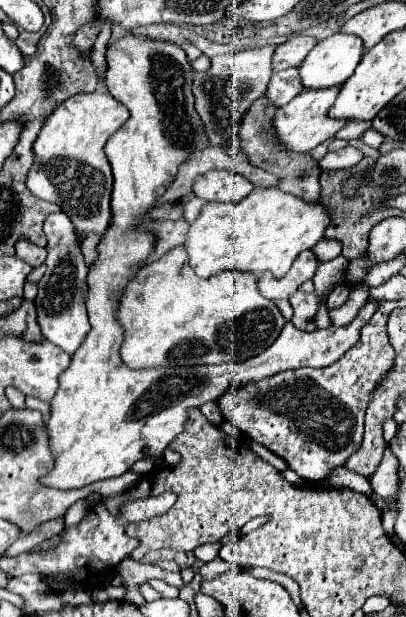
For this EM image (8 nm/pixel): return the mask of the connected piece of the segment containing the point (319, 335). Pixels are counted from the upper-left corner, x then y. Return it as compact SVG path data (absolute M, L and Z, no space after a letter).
M125 36L107 50L107 66L109 66L105 76L107 88L113 98L117 98L121 104L129 108L131 118L109 138L105 146L105 154L109 158L115 176L113 196L111 196L113 216L107 228L107 236L103 236L103 244L99 244L99 260L95 260L95 268L89 268L87 312L89 312L91 330L85 336L81 348L73 354L71 366L59 376L59 390L55 394L55 400L51 400L51 418L47 420L55 468L41 478L41 484L59 490L83 488L97 480L121 476L131 468L131 464L135 464L145 456L155 456L162 460L163 450L169 446L169 442L175 436L183 432L189 410L199 408L205 402L217 402L217 398L223 396L229 388L239 390L251 382L299 366L323 368L329 366L331 362L337 362L349 348L357 344L363 324L367 324L367 320L371 320L371 316L379 308L375 300L367 300L365 306L353 318L353 322L343 328L329 326L325 330L303 332L297 330L291 322L287 322L279 338L267 350L243 362L211 364L211 366L203 364L203 366L179 366L179 368L147 368L147 370L127 368L127 364L119 360L119 348L125 336L123 326L119 324L117 318L119 304L127 284L139 274L147 256L151 256L151 248L155 248L155 236L147 236L147 232L139 232L139 224L147 220L147 214L149 210L155 208L159 196L163 196L163 192L167 192L167 188L173 184L179 164L183 164L183 160L187 160L187 156L191 156L191 152L195 152L197 148L207 148L209 140L203 128L203 120L199 120L199 114L195 112L195 96L191 92L193 68L183 48L169 42L151 42L147 38Z

